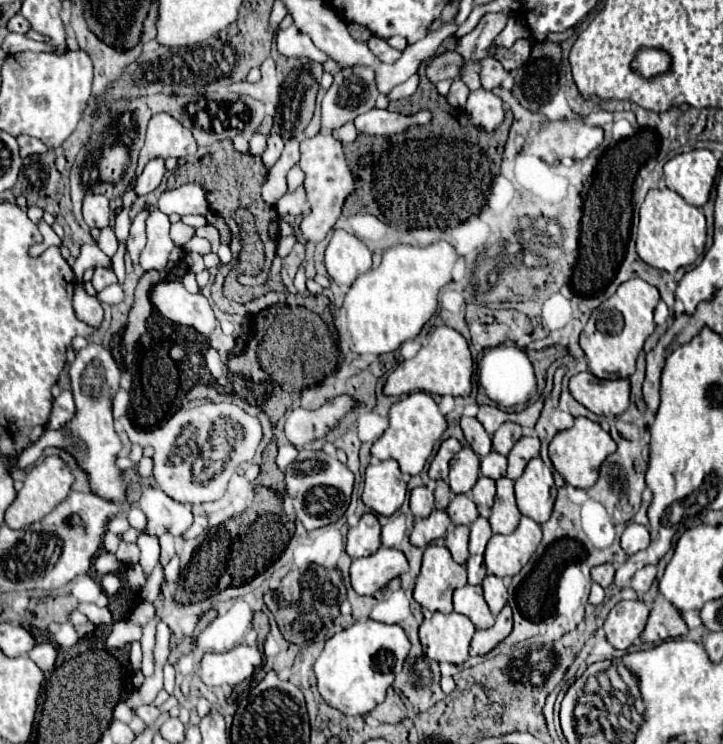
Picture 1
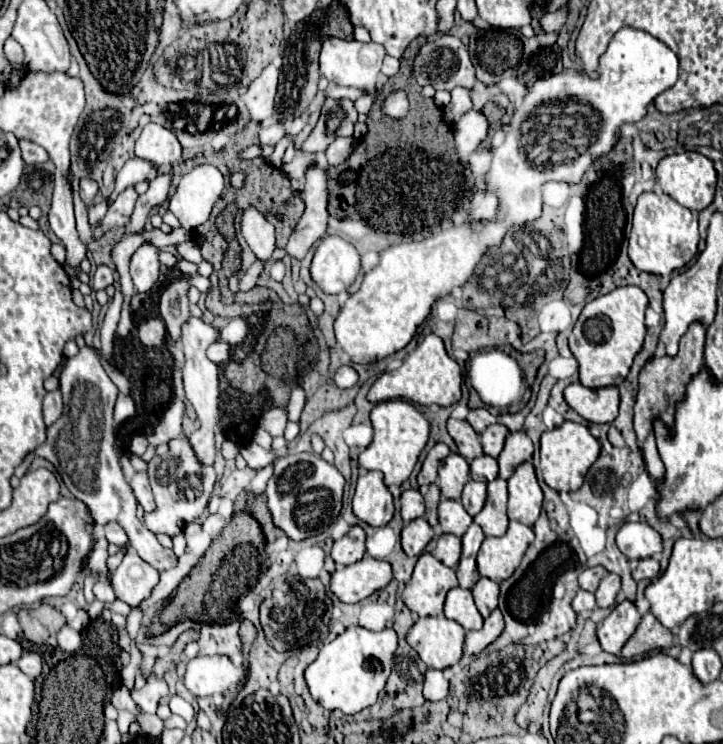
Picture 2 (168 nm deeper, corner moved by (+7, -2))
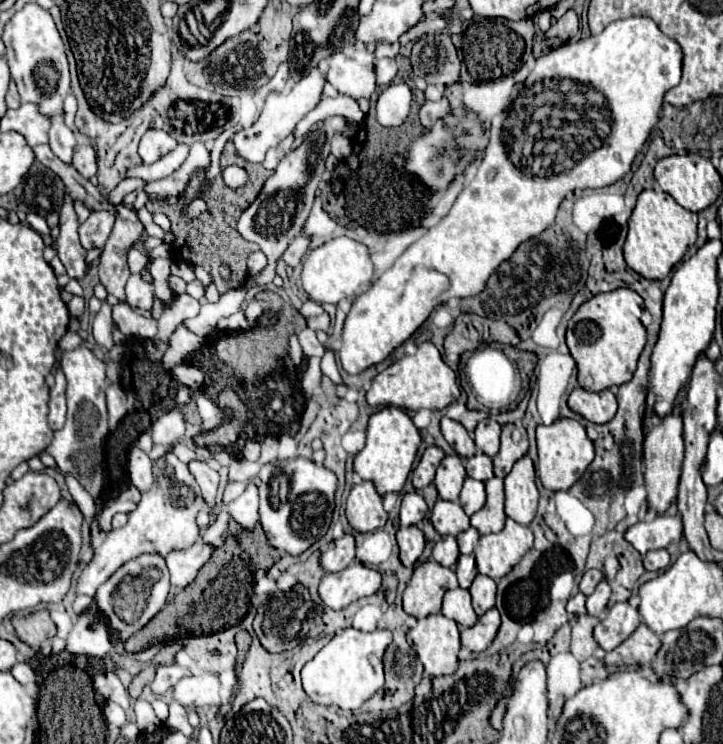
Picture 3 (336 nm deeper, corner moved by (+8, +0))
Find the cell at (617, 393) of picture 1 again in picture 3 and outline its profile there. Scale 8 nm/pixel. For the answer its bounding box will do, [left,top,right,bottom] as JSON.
[568,386,616,424]

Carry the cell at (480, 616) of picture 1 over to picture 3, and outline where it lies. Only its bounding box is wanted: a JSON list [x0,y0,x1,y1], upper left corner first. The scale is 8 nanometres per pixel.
[442,588,478,626]

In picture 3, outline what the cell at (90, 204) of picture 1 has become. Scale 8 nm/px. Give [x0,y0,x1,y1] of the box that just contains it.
[72,144,96,180]

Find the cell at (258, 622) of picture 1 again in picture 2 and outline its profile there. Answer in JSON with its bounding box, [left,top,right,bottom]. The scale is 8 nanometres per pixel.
[239,620,257,654]

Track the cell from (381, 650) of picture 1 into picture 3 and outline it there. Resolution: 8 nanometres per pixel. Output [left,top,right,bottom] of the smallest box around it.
[302,628,392,710]

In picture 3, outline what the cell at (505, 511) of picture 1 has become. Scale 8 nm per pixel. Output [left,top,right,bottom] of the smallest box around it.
[472,478,504,534]

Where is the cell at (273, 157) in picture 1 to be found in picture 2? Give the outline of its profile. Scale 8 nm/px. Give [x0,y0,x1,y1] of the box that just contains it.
[259,122,285,146]

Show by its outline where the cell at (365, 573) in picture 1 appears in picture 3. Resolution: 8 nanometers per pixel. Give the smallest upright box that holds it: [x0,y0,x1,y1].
[320,562,382,610]

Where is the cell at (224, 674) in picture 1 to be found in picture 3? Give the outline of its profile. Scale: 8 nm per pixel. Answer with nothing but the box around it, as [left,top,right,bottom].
[174,672,220,708]

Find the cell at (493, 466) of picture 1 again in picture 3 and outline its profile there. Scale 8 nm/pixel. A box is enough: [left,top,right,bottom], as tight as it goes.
[464,452,494,480]

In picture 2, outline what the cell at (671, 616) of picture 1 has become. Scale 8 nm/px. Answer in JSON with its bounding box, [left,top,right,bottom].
[621,614,673,660]

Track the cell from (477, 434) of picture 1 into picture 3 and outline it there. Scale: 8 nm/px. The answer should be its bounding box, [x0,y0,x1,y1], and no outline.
[440,418,476,458]

